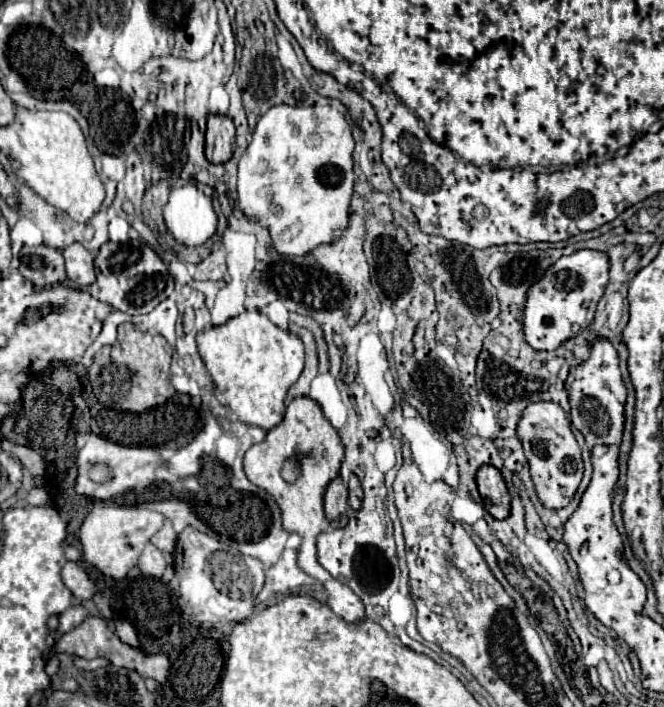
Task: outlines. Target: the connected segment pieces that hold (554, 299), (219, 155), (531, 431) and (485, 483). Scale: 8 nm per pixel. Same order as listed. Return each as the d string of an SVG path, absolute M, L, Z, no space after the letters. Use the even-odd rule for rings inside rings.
M578 250L562 256L538 284L528 290L524 308L524 336L534 350L556 350L566 340L576 338L594 320L598 300L608 284L608 256L596 250Z
M210 114L206 130L206 158L214 164L226 162L234 148L234 126L228 116Z
M554 402L528 404L518 424L518 438L522 440L524 454L530 464L532 482L540 502L546 508L556 510L568 506L580 486L584 466L580 458L580 446L570 430L570 420L566 418L566 412Z
M482 466L480 474L476 474L476 482L478 482L480 496L484 500L484 508L496 520L504 520L506 516L510 516L512 498L508 494L508 486L506 486L502 474L494 466Z

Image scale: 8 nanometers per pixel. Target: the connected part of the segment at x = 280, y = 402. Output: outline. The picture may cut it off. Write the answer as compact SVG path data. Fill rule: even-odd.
M246 310L220 326L208 326L198 332L196 344L214 386L244 424L272 430L282 422L288 388L304 368L304 344L298 336L278 328L264 314Z

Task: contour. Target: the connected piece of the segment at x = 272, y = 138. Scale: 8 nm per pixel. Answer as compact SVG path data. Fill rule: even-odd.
M274 106L258 122L252 142L238 162L238 200L246 216L264 216L274 246L280 254L304 256L320 244L330 244L336 228L346 228L354 186L354 138L344 116L330 106Z

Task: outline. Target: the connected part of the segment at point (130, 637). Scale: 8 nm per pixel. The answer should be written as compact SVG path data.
M114 620L115 632L126 644L139 647L139 639L134 627L126 620Z

